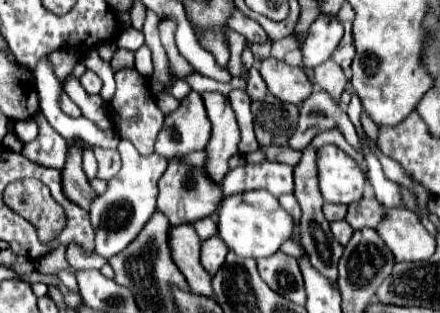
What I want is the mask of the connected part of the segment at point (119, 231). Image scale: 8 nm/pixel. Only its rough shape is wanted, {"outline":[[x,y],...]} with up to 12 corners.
{"outline":[[120,140],[122,170],[92,202],[98,244],[130,242],[156,212],[168,160]]}

